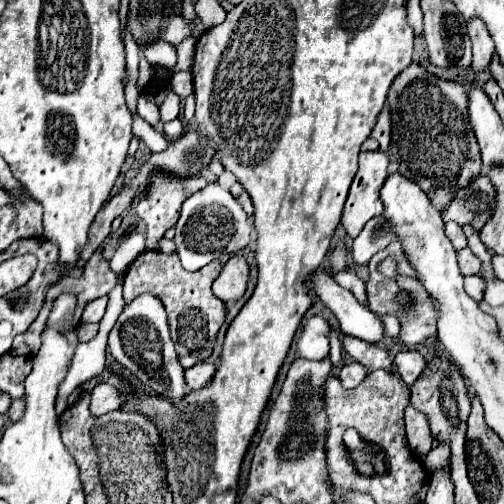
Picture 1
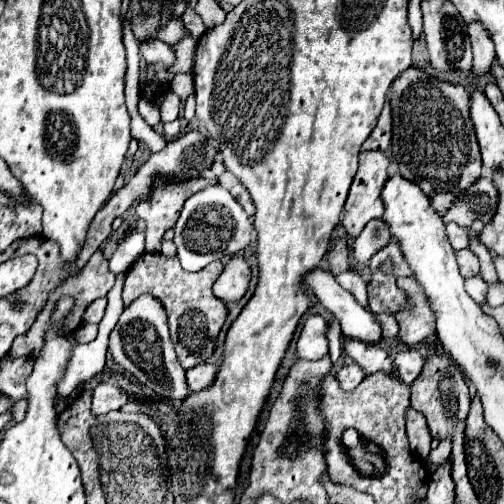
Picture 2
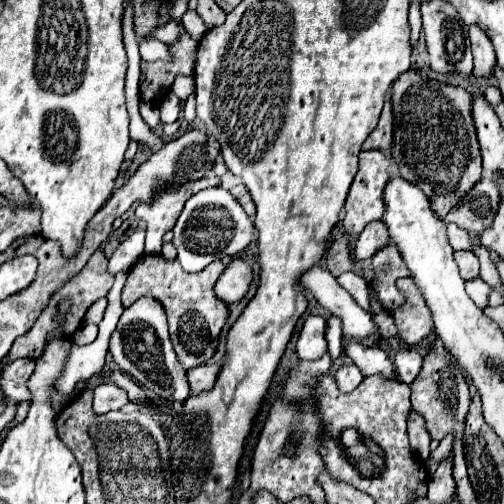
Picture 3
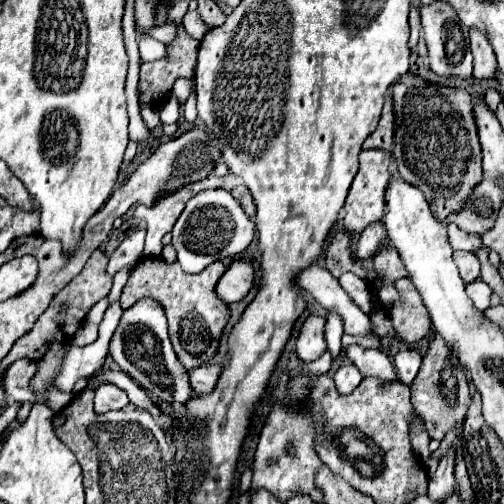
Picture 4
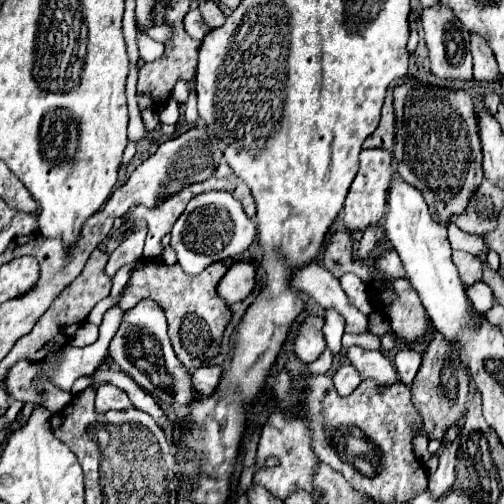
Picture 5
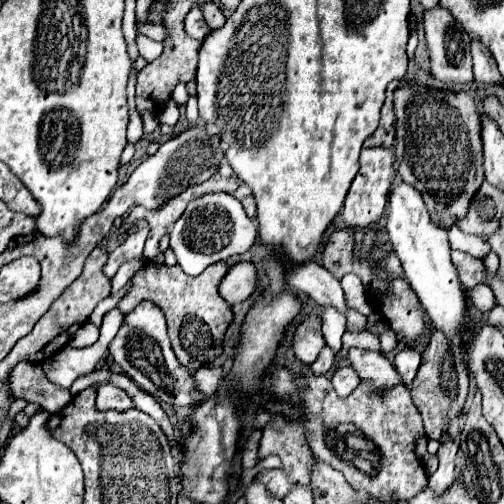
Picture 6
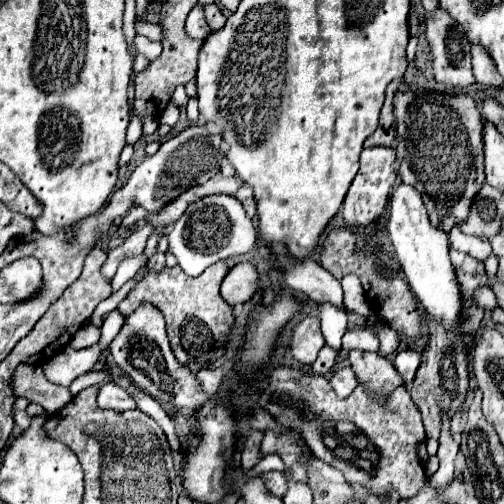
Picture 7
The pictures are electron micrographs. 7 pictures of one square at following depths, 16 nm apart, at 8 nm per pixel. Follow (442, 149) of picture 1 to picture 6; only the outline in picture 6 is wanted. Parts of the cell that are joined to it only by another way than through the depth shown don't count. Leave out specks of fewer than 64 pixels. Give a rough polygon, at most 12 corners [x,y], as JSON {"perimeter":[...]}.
{"perimeter":[[394,92],[400,178],[446,230],[484,182],[468,92]]}

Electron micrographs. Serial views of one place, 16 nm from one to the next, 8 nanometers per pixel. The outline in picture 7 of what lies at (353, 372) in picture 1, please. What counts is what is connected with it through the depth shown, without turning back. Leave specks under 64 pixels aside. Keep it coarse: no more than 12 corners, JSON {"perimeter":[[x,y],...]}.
{"perimeter":[[346,366],[334,372],[330,384],[338,398],[356,388],[356,376]]}

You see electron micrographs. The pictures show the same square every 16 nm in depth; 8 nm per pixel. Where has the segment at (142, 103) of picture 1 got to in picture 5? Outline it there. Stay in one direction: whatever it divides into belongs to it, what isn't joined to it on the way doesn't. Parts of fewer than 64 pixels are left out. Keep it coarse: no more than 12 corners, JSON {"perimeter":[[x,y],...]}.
{"perimeter":[[156,110],[141,112],[147,132],[152,132],[159,124]]}

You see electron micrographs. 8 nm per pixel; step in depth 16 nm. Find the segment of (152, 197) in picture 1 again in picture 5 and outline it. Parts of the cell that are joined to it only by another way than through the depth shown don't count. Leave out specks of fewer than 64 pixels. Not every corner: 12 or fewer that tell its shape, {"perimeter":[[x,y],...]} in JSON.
{"perimeter":[[222,178],[184,188],[160,206],[136,206],[132,218],[148,222],[146,256],[156,258],[160,240],[180,218],[186,204],[210,190]]}

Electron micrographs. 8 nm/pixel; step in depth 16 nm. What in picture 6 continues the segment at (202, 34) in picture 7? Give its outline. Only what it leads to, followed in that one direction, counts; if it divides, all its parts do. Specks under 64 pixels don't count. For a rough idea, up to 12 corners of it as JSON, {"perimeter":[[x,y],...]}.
{"perimeter":[[200,4],[186,16],[186,32],[204,40],[210,34]]}

